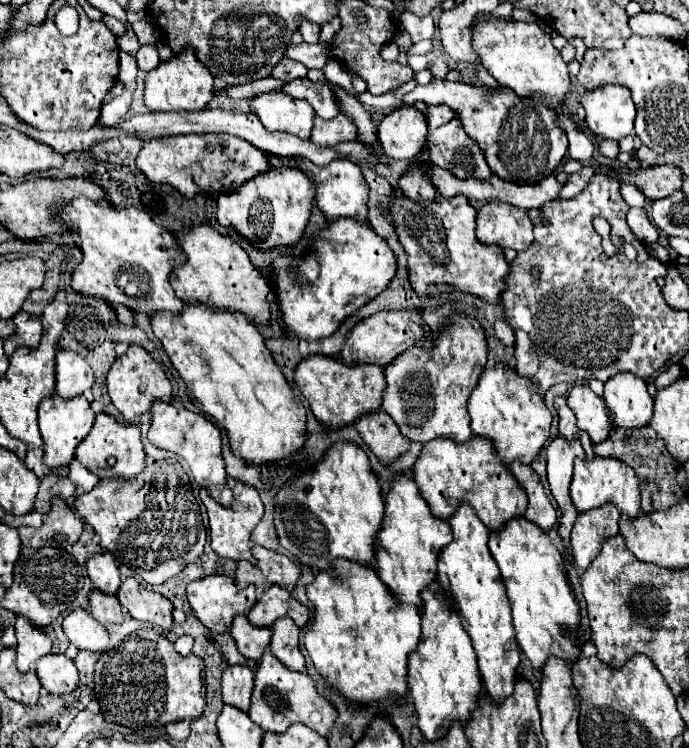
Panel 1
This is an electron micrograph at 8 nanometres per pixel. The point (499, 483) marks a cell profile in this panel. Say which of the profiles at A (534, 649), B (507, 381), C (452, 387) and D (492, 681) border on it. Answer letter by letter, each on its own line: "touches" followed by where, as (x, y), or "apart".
A: touches (505, 524)
B: touches (493, 448)
C: touches (449, 439)
D: touches (475, 515)

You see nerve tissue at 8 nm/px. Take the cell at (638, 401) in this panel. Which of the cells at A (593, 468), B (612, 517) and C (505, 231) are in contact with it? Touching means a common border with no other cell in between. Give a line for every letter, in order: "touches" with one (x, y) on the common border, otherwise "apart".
A: apart
B: apart
C: apart

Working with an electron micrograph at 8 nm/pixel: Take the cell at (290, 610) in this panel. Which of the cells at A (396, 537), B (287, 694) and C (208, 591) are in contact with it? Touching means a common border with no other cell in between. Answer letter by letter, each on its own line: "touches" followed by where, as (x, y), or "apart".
A: apart
B: apart
C: touches (254, 603)

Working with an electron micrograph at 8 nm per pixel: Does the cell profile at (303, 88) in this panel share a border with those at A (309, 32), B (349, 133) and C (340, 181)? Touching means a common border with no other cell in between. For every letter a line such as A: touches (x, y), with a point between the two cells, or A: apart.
A: apart
B: touches (325, 118)
C: apart

